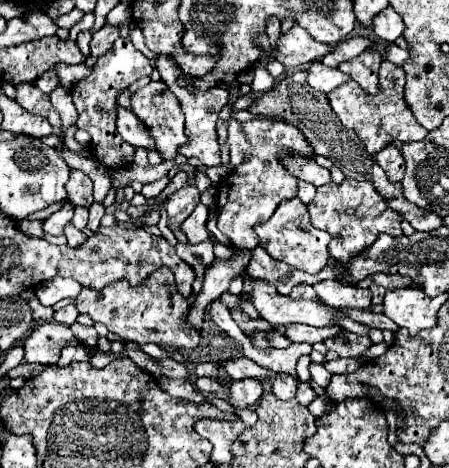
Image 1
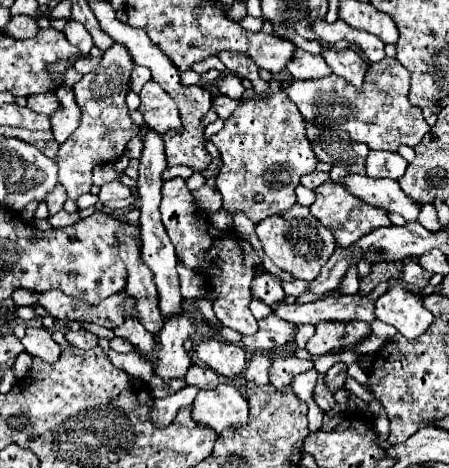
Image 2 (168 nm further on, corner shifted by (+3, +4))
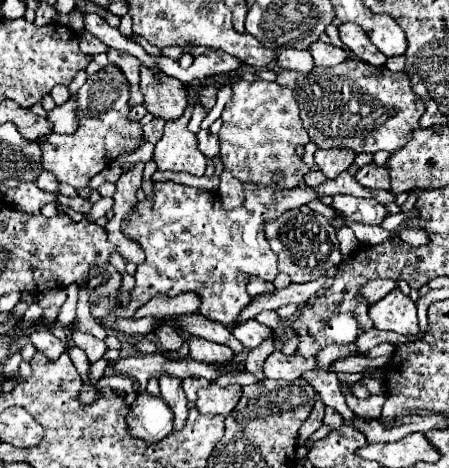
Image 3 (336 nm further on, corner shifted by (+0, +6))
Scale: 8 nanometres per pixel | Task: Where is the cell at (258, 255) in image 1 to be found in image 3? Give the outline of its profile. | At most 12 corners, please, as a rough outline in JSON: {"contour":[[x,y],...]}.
{"contour":[[258,278],[248,280],[250,296],[272,292],[274,284]]}

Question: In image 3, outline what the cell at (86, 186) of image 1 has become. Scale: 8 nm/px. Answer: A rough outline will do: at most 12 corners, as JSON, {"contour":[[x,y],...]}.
{"contour":[[112,64],[76,94],[78,128],[40,142],[60,182],[90,178],[140,140]]}

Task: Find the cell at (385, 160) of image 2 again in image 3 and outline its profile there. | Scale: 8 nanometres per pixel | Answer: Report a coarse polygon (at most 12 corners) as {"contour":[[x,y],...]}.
{"contour":[[366,164],[356,180],[374,190],[390,190],[384,166]]}

